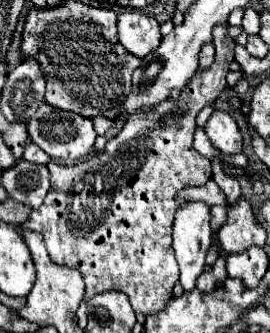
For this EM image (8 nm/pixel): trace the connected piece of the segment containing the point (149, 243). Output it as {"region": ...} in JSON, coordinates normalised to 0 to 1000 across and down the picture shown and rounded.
{"region":[[[841,75],[833,81],[796,81],[796,183],[774,207],[752,219],[730,219],[678,267],[670,291],[656,297],[619,297],[604,309],[604,357],[567,357],[567,375],[537,375],[537,321],[500,333],[463,381],[448,393],[552,393],[567,399],[567,417],[544,429],[530,423],[530,453],[500,453],[500,435],[485,429],[485,399],[441,399],[419,411],[389,453],[359,465],[367,502],[330,514],[330,483],[307,495],[211,495],[181,489],[181,520],[189,520],[189,568],[144,628],[115,640],[115,652],[78,676],[115,694],[144,694],[167,718],[174,754],[189,778],[219,796],[256,796],[300,814],[307,844],[315,844],[315,898],[352,892],[359,880],[389,874],[456,874],[500,940],[559,946],[589,940],[619,898],[633,892],[641,856],[663,844],[663,796],[648,790],[641,742],[633,742],[633,682],[641,682],[641,646],[656,634],[648,586],[685,568],[685,562],[722,562],[722,556],[759,556],[781,538],[781,483],[744,471],[715,447],[715,399],[722,399],[722,351],[730,339],[789,315],[811,279],[841,261],[833,225],[848,213],[848,189],[863,183],[863,141],[870,123],[856,117],[856,147],[841,135]]]}

